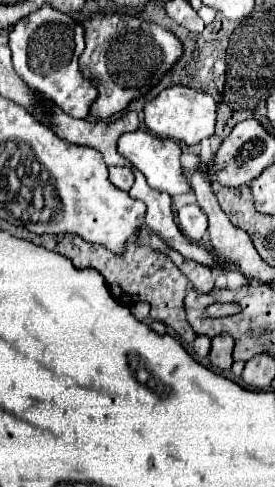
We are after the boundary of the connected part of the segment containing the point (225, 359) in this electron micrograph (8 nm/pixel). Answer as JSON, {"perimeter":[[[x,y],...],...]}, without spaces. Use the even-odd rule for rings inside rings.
{"perimeter":[[[220,336],[220,338],[212,340],[212,348],[210,348],[210,354],[208,354],[212,366],[220,368],[222,372],[230,370],[230,366],[232,366],[232,348],[234,348],[234,344],[232,344],[230,336]]]}

